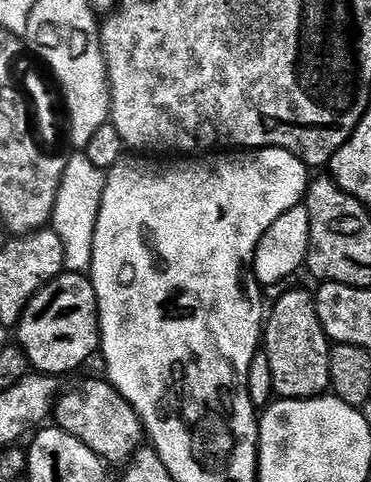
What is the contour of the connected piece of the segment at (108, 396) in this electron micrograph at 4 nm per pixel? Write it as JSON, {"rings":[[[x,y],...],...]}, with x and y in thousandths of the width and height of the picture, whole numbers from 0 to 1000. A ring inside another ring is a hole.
{"rings":[[[280,782],[240,784],[173,817],[175,811],[148,834],[151,882],[235,921],[235,929],[245,929],[245,938],[264,942],[286,961],[345,952],[383,923],[380,865]]]}

